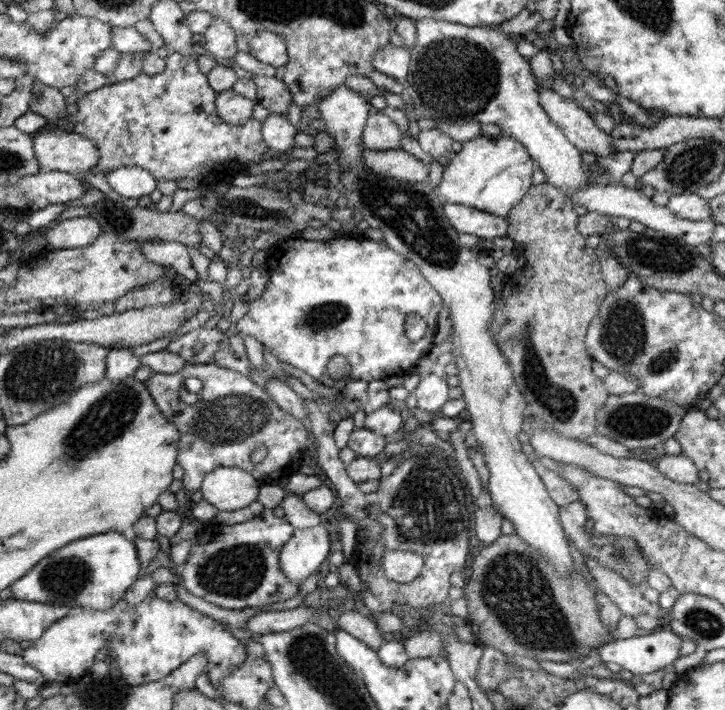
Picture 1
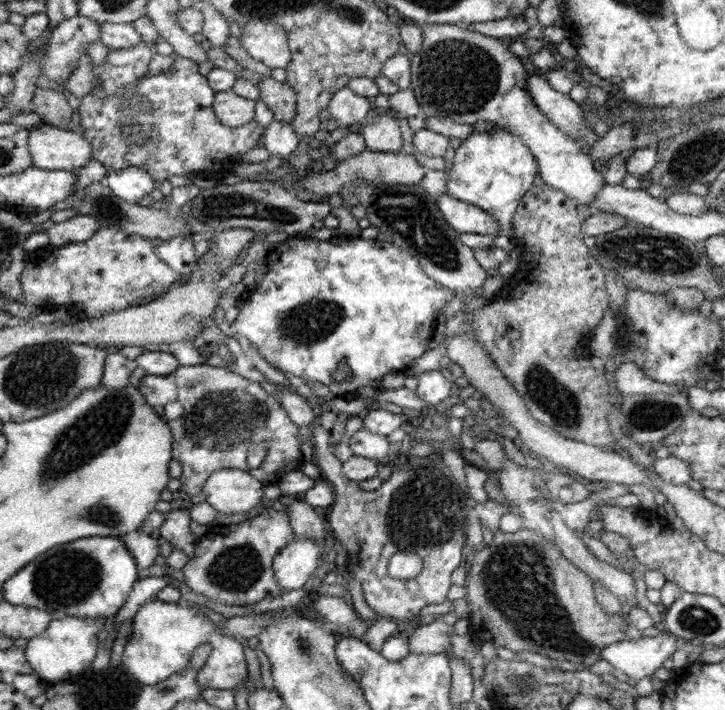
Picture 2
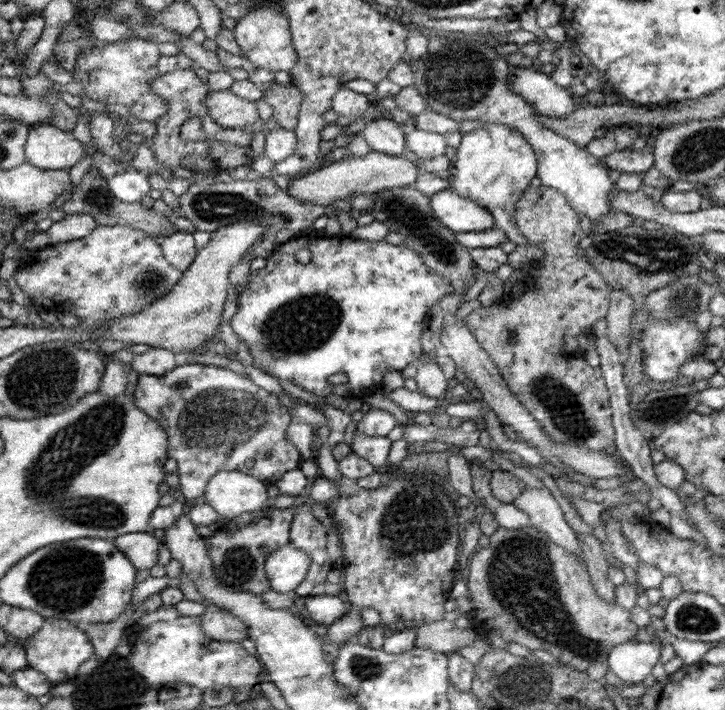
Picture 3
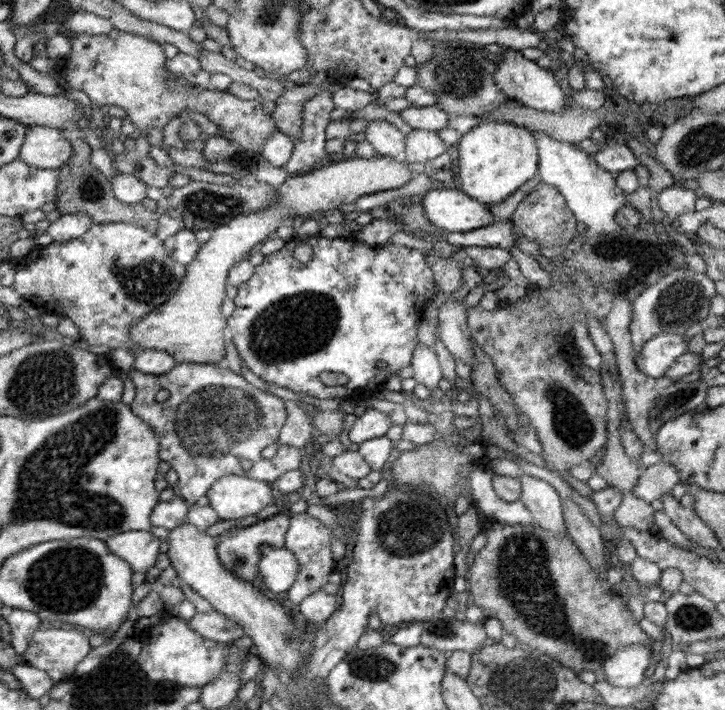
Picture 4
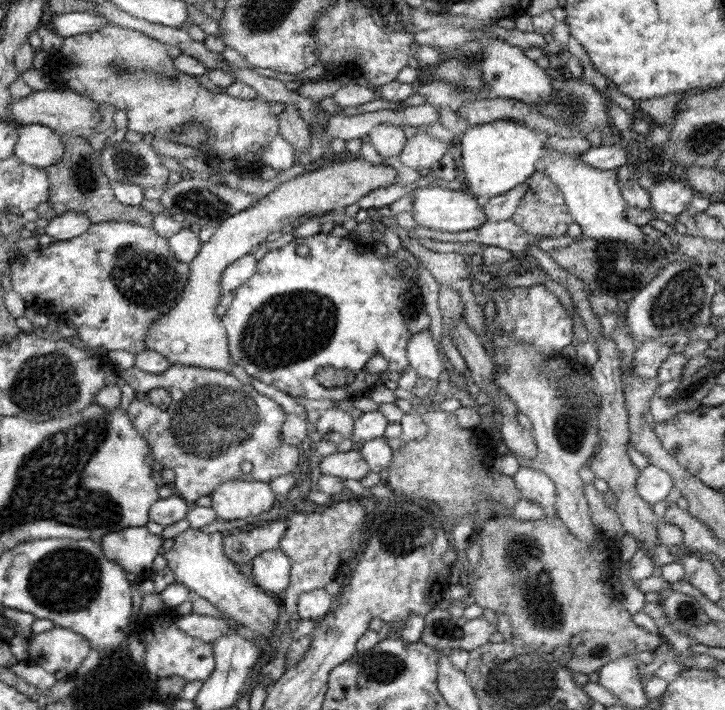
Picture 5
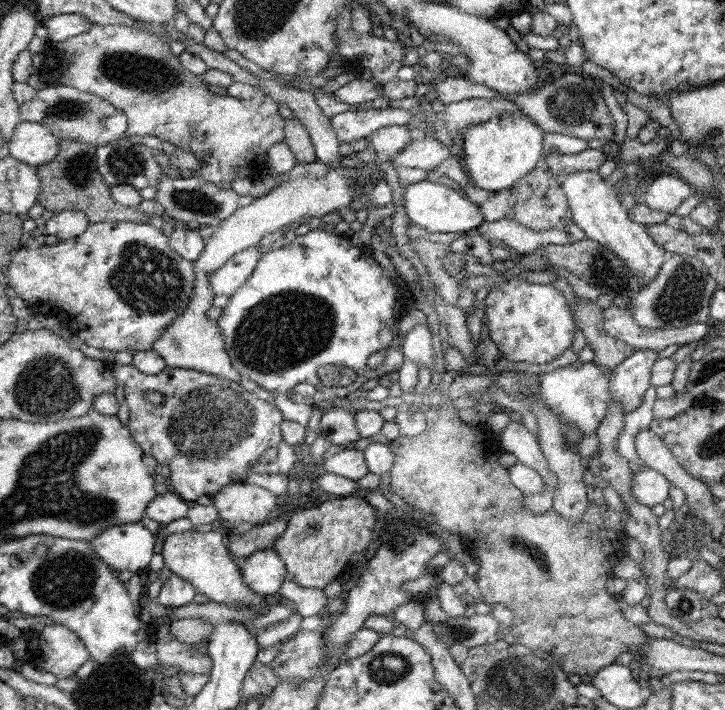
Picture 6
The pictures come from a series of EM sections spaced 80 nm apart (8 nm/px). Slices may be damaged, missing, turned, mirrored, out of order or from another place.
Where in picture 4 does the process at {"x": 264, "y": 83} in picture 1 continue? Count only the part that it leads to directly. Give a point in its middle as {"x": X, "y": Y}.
{"x": 288, "y": 115}

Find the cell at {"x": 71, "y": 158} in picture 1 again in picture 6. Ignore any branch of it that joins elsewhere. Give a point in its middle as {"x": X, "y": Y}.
{"x": 33, "y": 144}

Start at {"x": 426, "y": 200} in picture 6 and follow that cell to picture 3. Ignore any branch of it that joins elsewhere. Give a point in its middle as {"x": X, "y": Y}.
{"x": 458, "y": 213}

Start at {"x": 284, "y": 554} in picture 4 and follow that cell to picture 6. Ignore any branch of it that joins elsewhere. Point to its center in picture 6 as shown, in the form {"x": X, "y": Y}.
{"x": 265, "y": 572}

